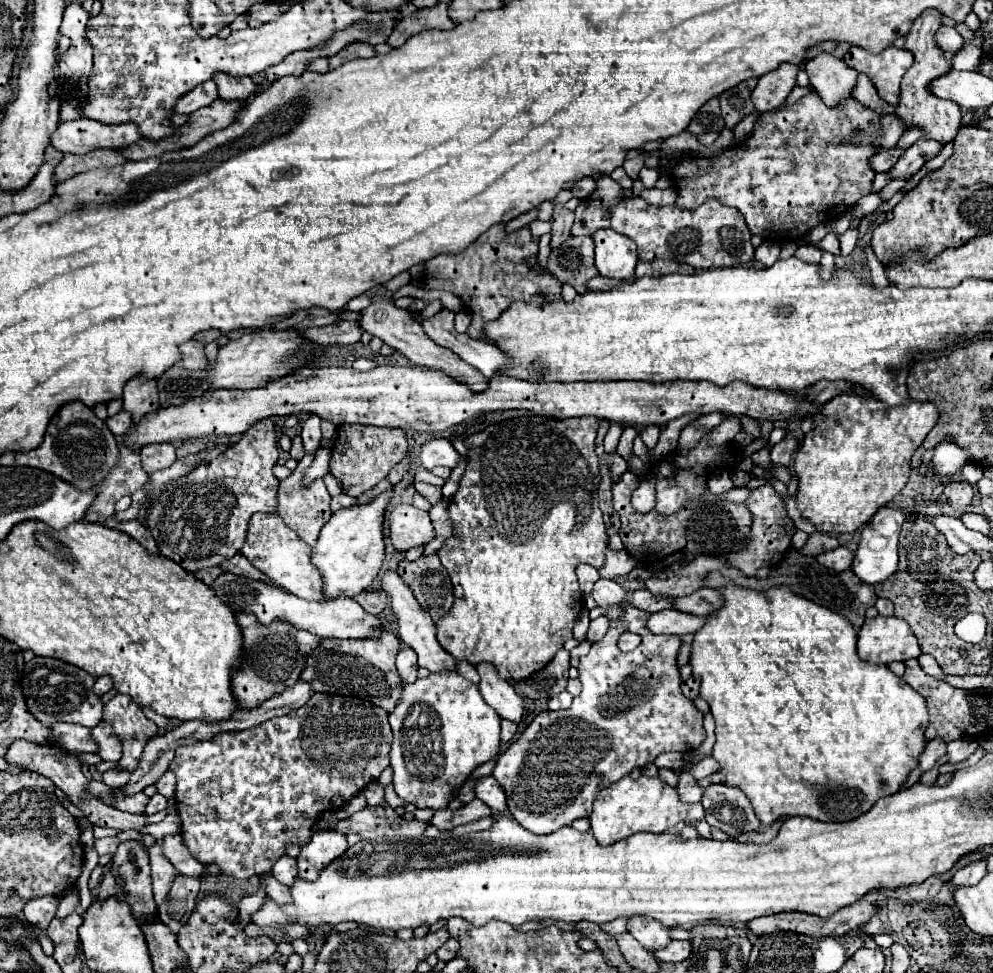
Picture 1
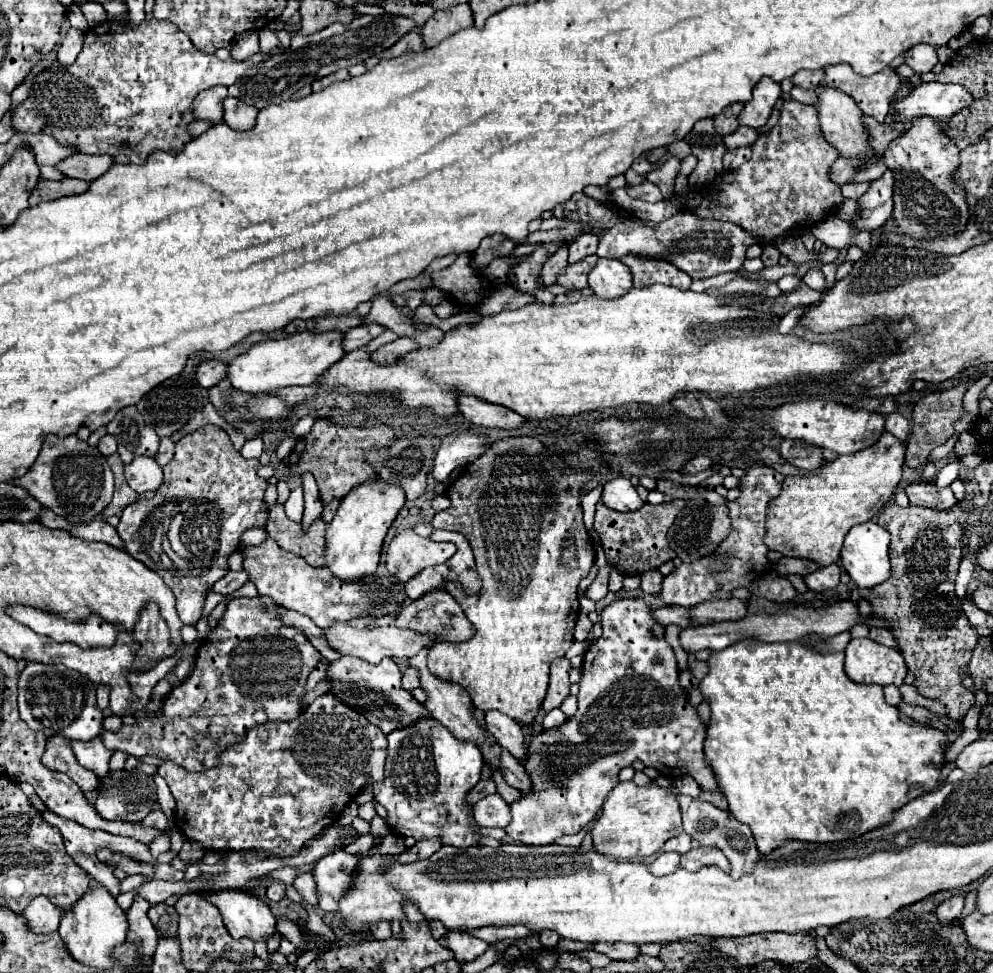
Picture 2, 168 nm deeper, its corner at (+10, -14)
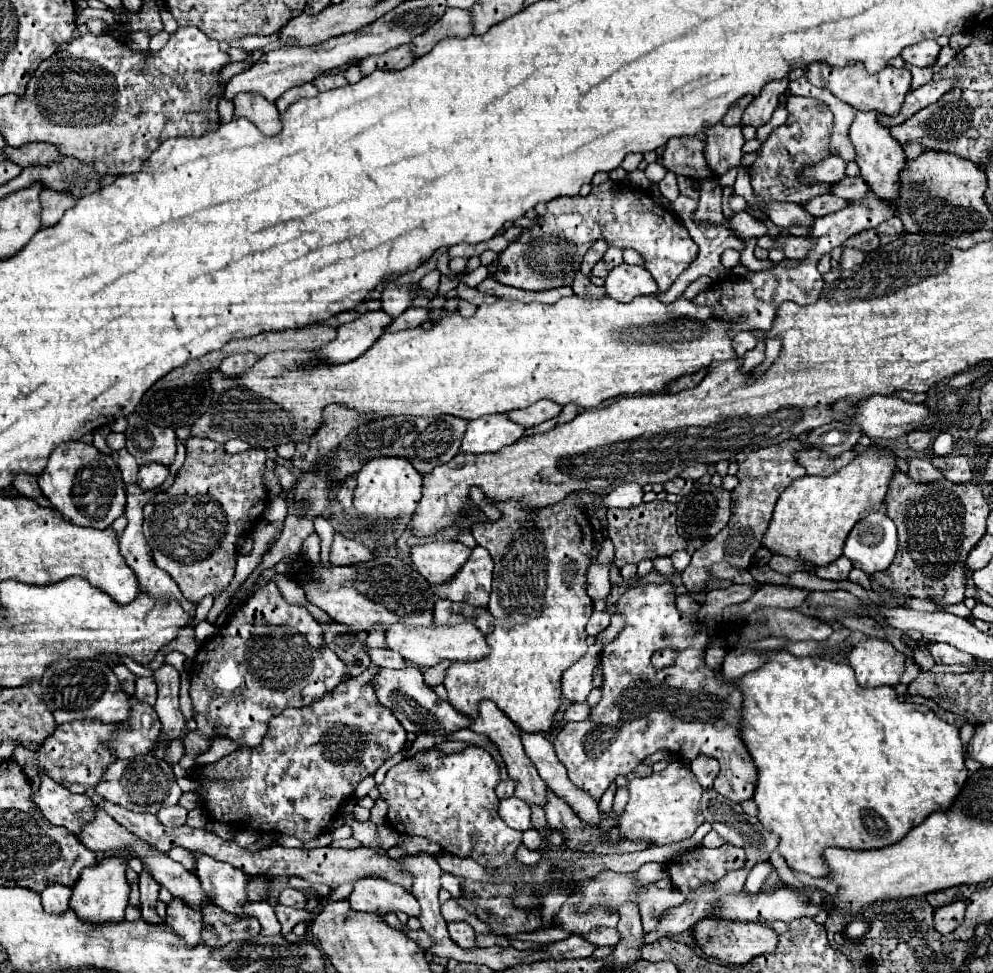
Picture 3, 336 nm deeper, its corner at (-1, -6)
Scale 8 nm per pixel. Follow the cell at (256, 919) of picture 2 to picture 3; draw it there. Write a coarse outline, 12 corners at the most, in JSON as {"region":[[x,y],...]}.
{"region":[[197,854],[203,894],[229,914],[249,918],[249,874]]}

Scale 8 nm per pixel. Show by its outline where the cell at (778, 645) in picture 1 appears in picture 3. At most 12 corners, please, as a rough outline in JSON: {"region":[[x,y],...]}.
{"region":[[787,650],[737,680],[759,822],[795,872],[901,840],[959,728]]}

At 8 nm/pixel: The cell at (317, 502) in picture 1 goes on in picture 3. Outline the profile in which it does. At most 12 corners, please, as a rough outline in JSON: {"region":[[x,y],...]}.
{"region":[[335,532],[329,562],[347,566],[375,554],[365,544]]}

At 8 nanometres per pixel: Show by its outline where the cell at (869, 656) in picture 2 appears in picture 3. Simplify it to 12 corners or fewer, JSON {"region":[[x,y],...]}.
{"region":[[869,638],[851,650],[861,686],[895,686],[905,654]]}

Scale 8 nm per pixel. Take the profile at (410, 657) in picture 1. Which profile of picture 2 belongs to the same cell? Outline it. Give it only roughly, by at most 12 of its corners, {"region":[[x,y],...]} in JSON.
{"region":[[412,666],[404,672],[404,690],[420,686],[420,674]]}

